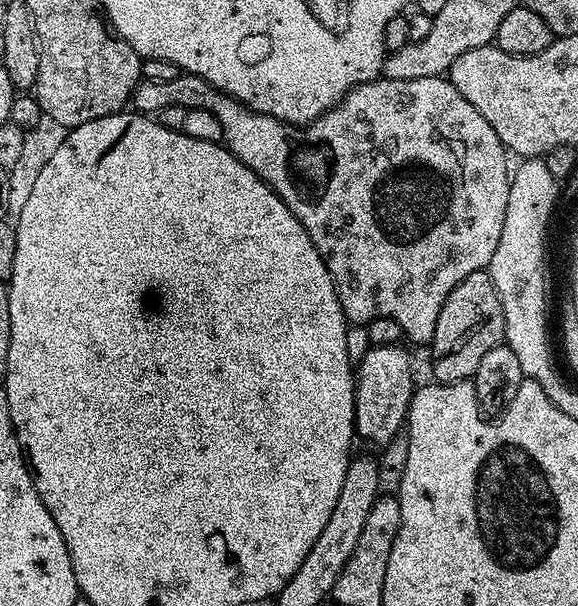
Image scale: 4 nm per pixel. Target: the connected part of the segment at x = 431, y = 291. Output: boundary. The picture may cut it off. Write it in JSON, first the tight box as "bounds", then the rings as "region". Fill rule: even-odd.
{"bounds":[131,73,511,345],"region":[[[184,73],[175,77],[175,81],[142,79],[133,91],[131,103],[132,106],[137,106],[134,108],[141,113],[156,113],[167,109],[167,105],[179,105],[186,109],[191,107],[207,109],[215,113],[215,117],[219,117],[219,125],[223,125],[224,146],[228,147],[229,152],[239,161],[243,161],[243,165],[250,167],[284,201],[287,209],[291,209],[291,213],[299,217],[311,241],[315,241],[315,249],[319,249],[331,273],[341,308],[350,324],[368,325],[379,317],[391,317],[391,321],[399,321],[406,340],[425,345],[432,344],[439,309],[443,309],[443,301],[449,296],[451,289],[455,289],[455,285],[459,285],[459,281],[463,281],[463,277],[468,277],[470,273],[486,270],[491,257],[495,257],[495,248],[499,246],[499,233],[503,233],[503,217],[507,213],[511,178],[510,156],[499,141],[495,129],[491,129],[491,125],[483,117],[483,113],[479,113],[479,109],[475,109],[475,105],[471,105],[471,101],[467,101],[467,97],[463,97],[463,93],[459,93],[459,89],[455,89],[455,85],[449,82],[448,78],[436,75],[419,77],[419,81],[395,81],[384,77],[373,79],[348,91],[341,102],[304,129],[298,129],[270,115],[252,111],[238,99],[224,95],[222,91],[215,89],[197,75]]]}

